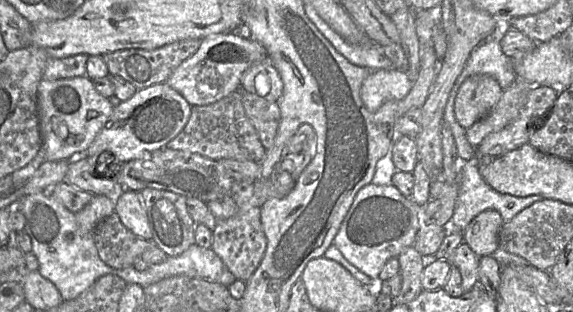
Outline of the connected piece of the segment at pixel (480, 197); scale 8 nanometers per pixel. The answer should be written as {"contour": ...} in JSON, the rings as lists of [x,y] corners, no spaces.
{"contour":[[[476,156],[475,159],[462,159],[458,196],[449,228],[463,231],[465,227],[484,210],[498,211],[503,219],[503,222],[506,223],[522,210],[528,208],[535,202],[542,201],[543,199],[544,197],[541,195],[517,197],[500,193],[494,190],[481,176],[476,164]]]}

